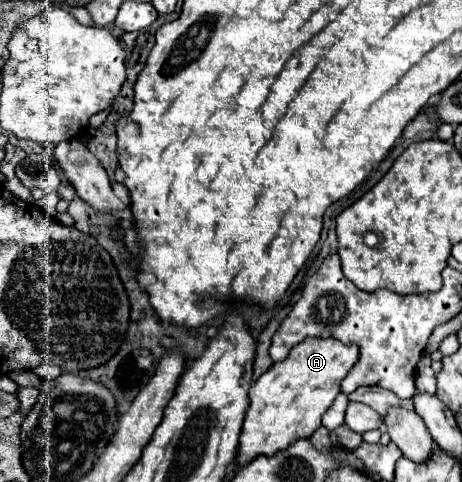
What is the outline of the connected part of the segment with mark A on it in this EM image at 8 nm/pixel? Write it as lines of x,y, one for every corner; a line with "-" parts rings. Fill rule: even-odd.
304,340
292,348
292,354
272,364
250,388
250,406
240,434
240,446
234,462
246,466
256,456
272,456
284,452
300,438
310,438
320,428
322,414
332,406
340,392
340,380
356,364
358,352
352,346
328,340

